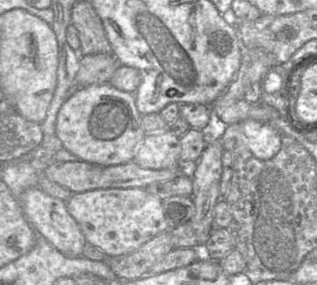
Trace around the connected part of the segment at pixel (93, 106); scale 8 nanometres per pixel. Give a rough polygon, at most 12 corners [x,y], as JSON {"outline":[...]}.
{"outline":[[80,87],[56,135],[79,160],[134,160],[146,136],[134,93]]}

